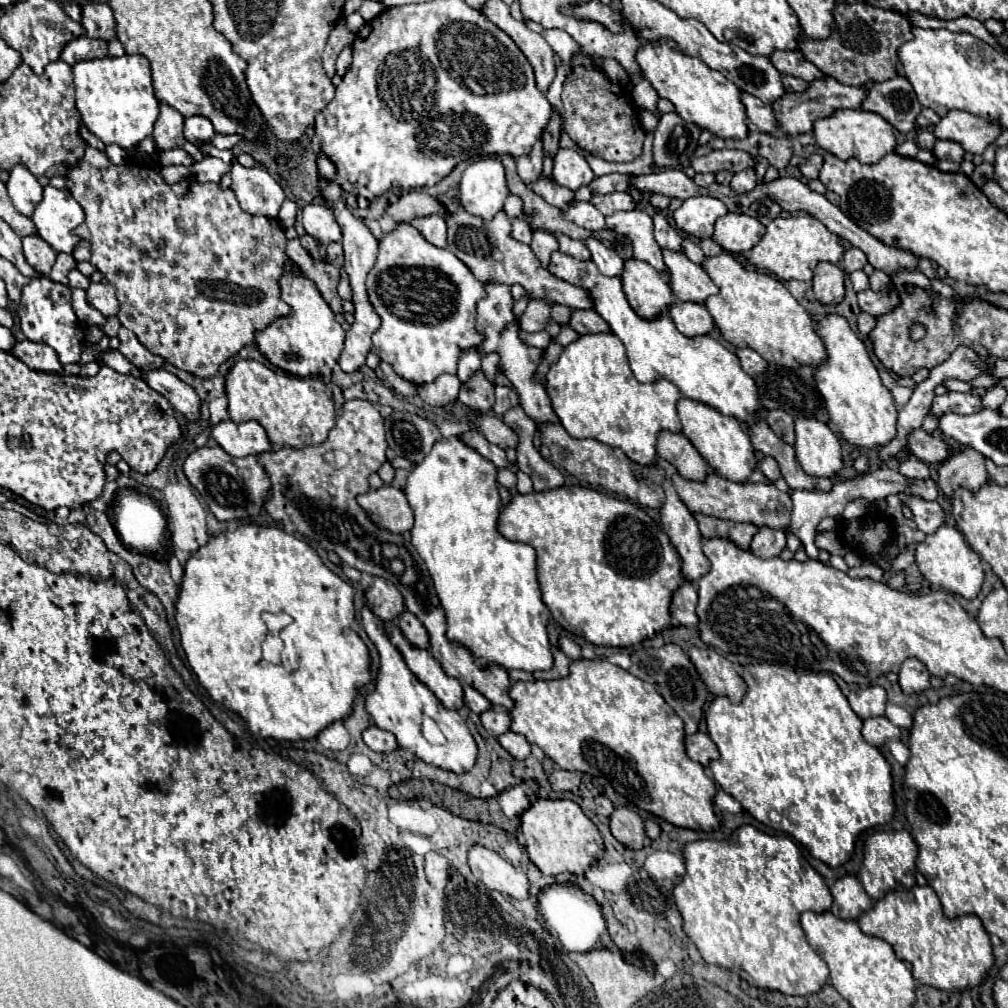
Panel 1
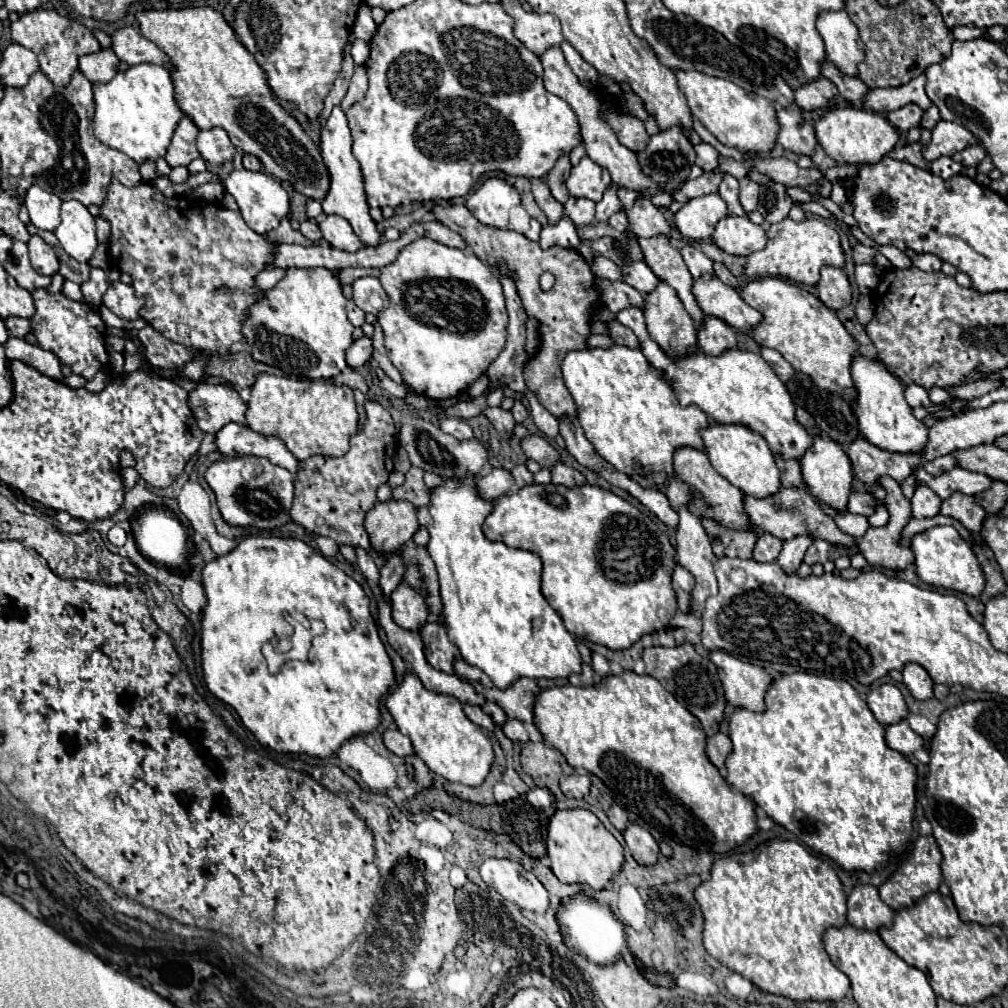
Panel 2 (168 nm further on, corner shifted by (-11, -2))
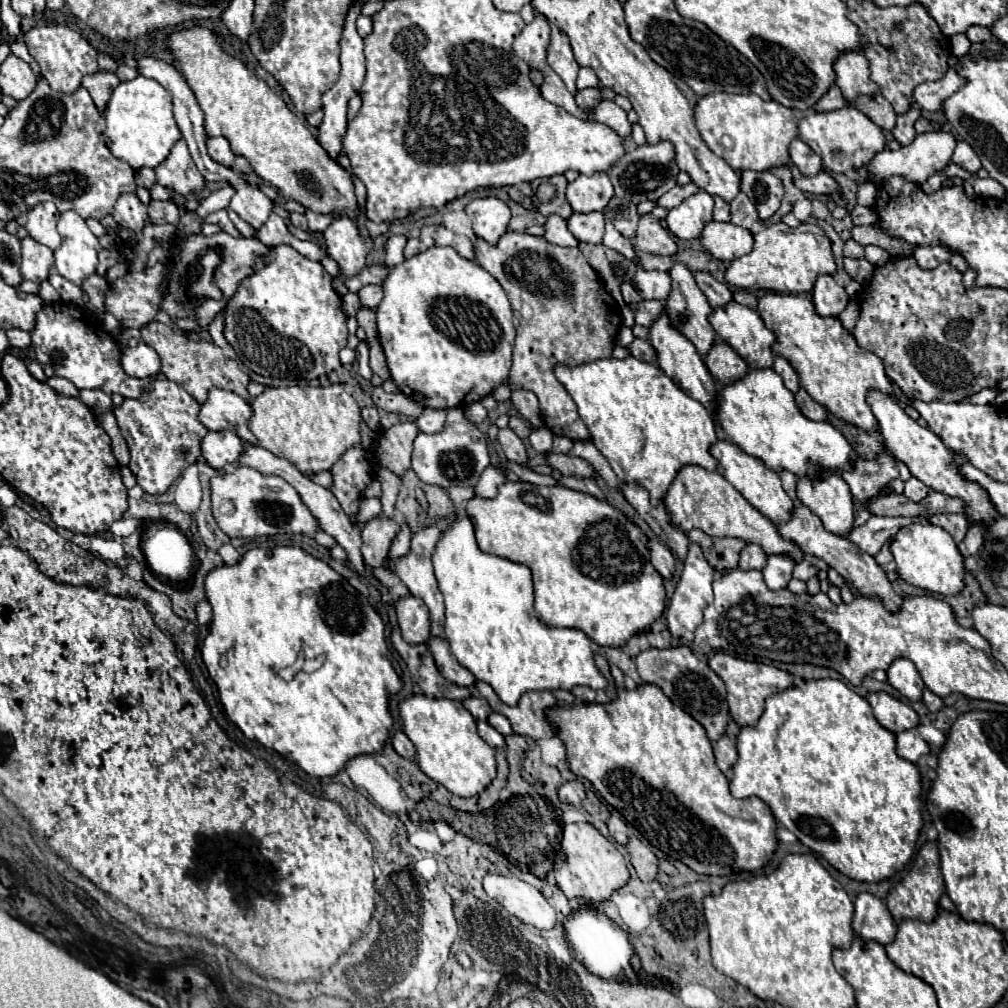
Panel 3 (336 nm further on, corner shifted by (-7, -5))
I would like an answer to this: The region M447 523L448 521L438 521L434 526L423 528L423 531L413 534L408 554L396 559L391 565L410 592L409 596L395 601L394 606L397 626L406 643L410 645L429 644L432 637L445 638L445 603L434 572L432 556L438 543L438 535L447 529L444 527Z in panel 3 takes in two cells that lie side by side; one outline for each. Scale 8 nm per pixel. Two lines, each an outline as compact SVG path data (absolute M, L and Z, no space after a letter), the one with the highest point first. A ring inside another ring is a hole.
M438 521L434 526L423 528L423 531L413 534L408 554L396 559L391 565L399 579L407 585L410 594L412 594L413 597L422 599L428 606L431 620L431 636L437 638L445 638L445 603L434 572L432 556L435 551L435 546L438 543L438 535L443 533L442 531L444 531L444 529L447 529L444 527L444 524L447 523L448 521Z
M412 594L395 601L397 626L410 645L429 644L431 636L430 612L422 599Z

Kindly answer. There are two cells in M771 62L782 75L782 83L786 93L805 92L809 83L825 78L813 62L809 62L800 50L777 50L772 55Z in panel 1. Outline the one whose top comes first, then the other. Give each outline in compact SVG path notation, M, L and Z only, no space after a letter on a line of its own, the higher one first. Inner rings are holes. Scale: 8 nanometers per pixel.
M799 49L777 50L770 59L781 75L796 76L809 83L825 78L825 74L813 62L809 62Z
M782 75L782 83L786 93L805 92L809 89L809 82L796 78L796 76Z

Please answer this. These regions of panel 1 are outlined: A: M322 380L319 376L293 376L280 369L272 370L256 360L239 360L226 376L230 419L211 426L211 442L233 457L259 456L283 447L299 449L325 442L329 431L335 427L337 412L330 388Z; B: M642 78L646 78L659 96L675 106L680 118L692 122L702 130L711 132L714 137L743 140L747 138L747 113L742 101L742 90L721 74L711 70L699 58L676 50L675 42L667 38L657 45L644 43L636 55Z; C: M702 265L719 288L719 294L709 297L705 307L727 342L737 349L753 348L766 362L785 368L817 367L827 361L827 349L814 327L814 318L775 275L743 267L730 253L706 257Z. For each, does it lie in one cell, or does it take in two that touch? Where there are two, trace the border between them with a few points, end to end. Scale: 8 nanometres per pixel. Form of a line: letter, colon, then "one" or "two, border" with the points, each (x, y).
A: two, border (229, 419), (238, 422), (256, 421), (266, 431), (266, 435), (274, 448)
B: one
C: one

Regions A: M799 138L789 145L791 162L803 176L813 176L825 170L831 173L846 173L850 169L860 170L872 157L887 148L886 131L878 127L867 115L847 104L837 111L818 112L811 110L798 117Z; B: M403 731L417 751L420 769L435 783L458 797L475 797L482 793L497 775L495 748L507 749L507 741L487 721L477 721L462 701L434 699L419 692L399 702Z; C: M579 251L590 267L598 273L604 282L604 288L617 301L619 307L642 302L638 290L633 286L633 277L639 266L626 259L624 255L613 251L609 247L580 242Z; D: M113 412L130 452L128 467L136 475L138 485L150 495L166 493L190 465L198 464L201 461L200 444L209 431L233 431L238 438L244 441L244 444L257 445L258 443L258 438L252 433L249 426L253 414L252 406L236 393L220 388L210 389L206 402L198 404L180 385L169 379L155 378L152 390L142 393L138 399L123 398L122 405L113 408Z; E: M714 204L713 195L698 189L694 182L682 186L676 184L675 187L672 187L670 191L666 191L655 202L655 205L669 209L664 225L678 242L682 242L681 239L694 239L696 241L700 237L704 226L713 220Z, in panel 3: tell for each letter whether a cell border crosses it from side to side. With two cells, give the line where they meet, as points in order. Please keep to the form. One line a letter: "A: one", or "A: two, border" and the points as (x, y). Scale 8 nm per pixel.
A: two, border (799, 137), (821, 159), (824, 169)
B: two, border (477, 721), (477, 732), (494, 748)
C: two, border (631, 282), (626, 281), (620, 287), (620, 292), (625, 302)
D: two, border (201, 404), (197, 412), (197, 418), (209, 430)
E: two, border (700, 190), (690, 194), (669, 210)

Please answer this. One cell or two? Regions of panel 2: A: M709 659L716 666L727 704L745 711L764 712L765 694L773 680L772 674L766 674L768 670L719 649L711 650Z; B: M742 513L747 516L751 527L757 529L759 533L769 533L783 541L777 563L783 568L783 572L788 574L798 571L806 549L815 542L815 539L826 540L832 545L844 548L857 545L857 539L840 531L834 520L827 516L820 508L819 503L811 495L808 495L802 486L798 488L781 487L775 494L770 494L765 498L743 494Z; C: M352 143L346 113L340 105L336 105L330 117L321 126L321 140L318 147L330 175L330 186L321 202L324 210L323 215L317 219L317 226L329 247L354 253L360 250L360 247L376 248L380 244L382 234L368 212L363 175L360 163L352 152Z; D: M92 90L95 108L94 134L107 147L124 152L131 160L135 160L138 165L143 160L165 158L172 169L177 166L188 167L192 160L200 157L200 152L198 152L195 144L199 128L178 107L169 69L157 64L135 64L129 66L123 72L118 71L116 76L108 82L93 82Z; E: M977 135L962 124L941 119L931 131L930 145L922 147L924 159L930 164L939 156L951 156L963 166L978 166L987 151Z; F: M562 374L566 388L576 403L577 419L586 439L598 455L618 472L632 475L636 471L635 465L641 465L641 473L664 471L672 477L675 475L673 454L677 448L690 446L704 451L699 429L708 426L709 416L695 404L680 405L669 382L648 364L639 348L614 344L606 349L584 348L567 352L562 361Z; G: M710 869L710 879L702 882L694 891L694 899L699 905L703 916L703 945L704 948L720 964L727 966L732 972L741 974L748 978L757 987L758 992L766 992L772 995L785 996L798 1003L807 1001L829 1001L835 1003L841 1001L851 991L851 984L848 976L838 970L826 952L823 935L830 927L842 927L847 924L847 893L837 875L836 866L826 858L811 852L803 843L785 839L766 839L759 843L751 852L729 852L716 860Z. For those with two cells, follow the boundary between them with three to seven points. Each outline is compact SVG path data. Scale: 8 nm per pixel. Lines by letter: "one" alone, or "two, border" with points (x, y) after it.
A: one
B: two, border (814, 539), (809, 533), (801, 533), (783, 541)
C: two, border (323, 215), (325, 213), (336, 213), (343, 217), (349, 223), (363, 246)
D: two, border (184, 115), (177, 122), (163, 157)
E: two, border (980, 146), (976, 144), (967, 145), (951, 156)
F: one
G: one

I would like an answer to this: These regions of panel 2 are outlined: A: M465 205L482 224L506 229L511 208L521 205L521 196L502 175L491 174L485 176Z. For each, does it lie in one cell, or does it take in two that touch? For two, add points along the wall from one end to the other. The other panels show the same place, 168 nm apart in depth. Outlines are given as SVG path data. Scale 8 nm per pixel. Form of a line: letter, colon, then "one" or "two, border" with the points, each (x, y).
A: one

